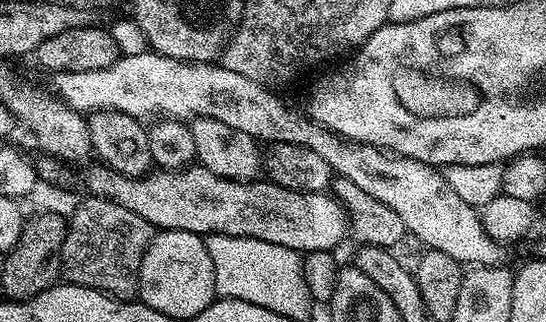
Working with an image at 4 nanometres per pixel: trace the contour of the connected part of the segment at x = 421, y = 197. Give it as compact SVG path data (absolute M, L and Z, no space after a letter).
M145 52L138 56L126 54L117 57L116 62L110 64L110 68L98 68L98 72L53 74L50 81L52 81L51 93L76 113L85 116L91 114L93 110L113 110L141 120L213 118L230 128L238 128L238 132L264 144L285 142L302 148L310 148L310 152L318 152L318 156L322 156L322 160L330 164L333 175L358 184L358 188L362 188L366 196L374 196L374 200L382 200L386 208L391 208L401 218L405 231L411 237L413 234L421 242L421 247L446 252L446 256L454 256L454 260L458 260L468 268L477 266L500 268L507 263L504 261L508 258L508 250L485 232L477 207L462 200L453 188L450 188L450 184L446 182L443 173L437 167L427 166L418 160L403 158L400 154L389 153L387 150L380 149L379 146L367 146L364 142L349 142L339 138L337 134L333 134L325 126L320 126L309 118L307 113L300 111L299 114L294 107L287 106L276 95L279 93L248 79L247 76L240 75L239 72L230 72L230 68L226 68L223 64L183 62L155 52Z

